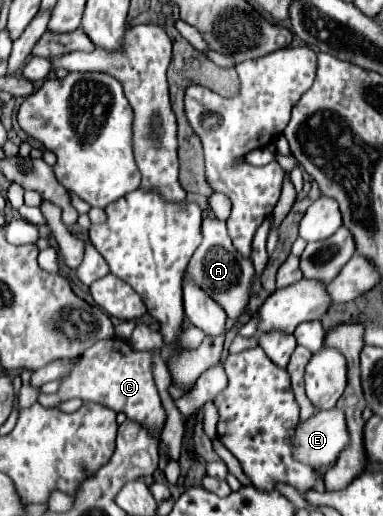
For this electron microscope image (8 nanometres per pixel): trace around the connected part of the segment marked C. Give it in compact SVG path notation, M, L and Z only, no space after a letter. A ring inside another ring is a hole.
M120 338L100 340L92 348L88 348L80 356L80 362L72 368L72 372L62 378L58 392L40 394L38 402L46 408L56 408L58 404L70 398L82 398L84 402L100 402L102 406L108 406L114 412L124 412L130 420L148 428L152 438L158 438L166 424L166 412L162 408L160 396L152 378L152 354L138 352Z

